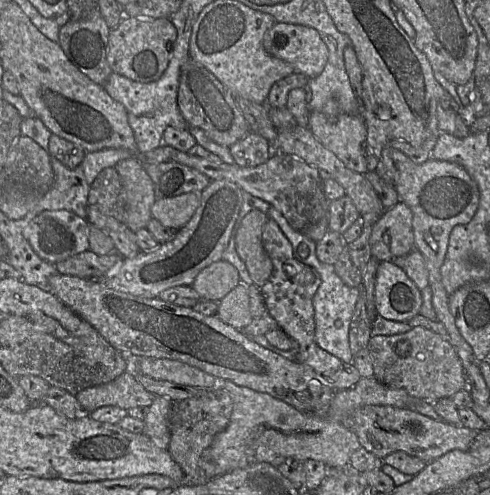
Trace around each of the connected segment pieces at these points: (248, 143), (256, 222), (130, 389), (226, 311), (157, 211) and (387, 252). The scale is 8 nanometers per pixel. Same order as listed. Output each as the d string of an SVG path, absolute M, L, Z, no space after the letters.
M253 131L230 146L229 151L235 163L242 167L263 164L273 153L271 143Z
M252 207L242 219L235 238L236 251L245 263L253 283L260 288L273 271L273 263L262 242L262 231L267 218L266 213Z
M129 370L108 383L83 389L75 396L87 414L103 406L125 410L149 407L156 397L137 381L135 372Z
M239 283L218 304L216 316L237 330L243 330L254 319L250 312L247 284Z
M200 192L157 198L151 208L151 214L164 226L180 229L192 218L200 200Z
M398 201L393 207L385 210L372 225L369 244L371 256L379 262L405 257L415 248L411 209Z

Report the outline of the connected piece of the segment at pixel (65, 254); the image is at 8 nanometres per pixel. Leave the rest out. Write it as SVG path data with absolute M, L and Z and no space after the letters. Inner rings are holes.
M68 210L44 211L23 231L33 250L44 260L56 264L71 256L90 250L89 222Z

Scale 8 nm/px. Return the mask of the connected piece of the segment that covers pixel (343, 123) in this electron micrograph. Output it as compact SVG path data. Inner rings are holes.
M310 112L308 128L347 168L365 175L377 167L379 159L367 145L367 130L360 115L328 117Z

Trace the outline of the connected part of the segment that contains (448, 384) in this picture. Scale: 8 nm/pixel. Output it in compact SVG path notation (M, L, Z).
M416 326L404 333L384 336L372 335L367 349L370 352L374 378L395 389L405 390L409 395L427 402L452 398L458 391L467 389L461 360L446 337Z

